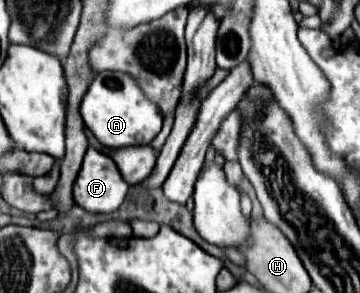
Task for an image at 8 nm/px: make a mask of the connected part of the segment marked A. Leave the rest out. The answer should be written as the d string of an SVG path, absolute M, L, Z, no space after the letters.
M114 71L96 73L94 81L88 87L88 93L82 99L80 113L86 127L106 147L148 145L162 129L162 113L158 111L158 107L150 105L132 77Z

